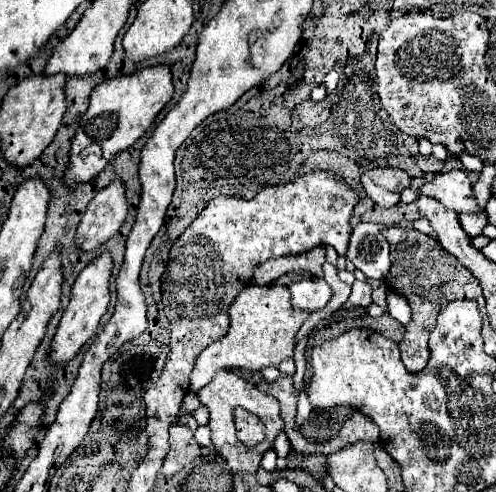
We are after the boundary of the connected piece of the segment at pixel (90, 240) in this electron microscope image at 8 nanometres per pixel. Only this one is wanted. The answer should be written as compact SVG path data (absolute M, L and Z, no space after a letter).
M111 182L89 202L77 228L75 246L81 252L95 252L111 236L115 236L127 216L127 200L123 182Z

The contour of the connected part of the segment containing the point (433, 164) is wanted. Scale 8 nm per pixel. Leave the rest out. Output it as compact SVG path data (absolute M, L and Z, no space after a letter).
M419 152L415 154L415 164L417 164L417 168L423 172L423 176L441 172L441 168L443 168L443 162L441 162L441 160L435 160L433 156L421 156Z

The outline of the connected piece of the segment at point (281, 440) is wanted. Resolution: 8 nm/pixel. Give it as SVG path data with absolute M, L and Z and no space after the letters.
M279 432L279 434L277 434L277 438L275 438L275 442L273 442L273 450L275 450L279 456L287 456L287 454L291 452L291 444L287 442L285 432Z

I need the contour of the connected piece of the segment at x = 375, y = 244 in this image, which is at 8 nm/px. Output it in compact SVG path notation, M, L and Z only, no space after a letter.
M361 222L353 228L347 258L361 270L367 278L383 280L391 266L389 262L389 242L381 234L377 224Z

